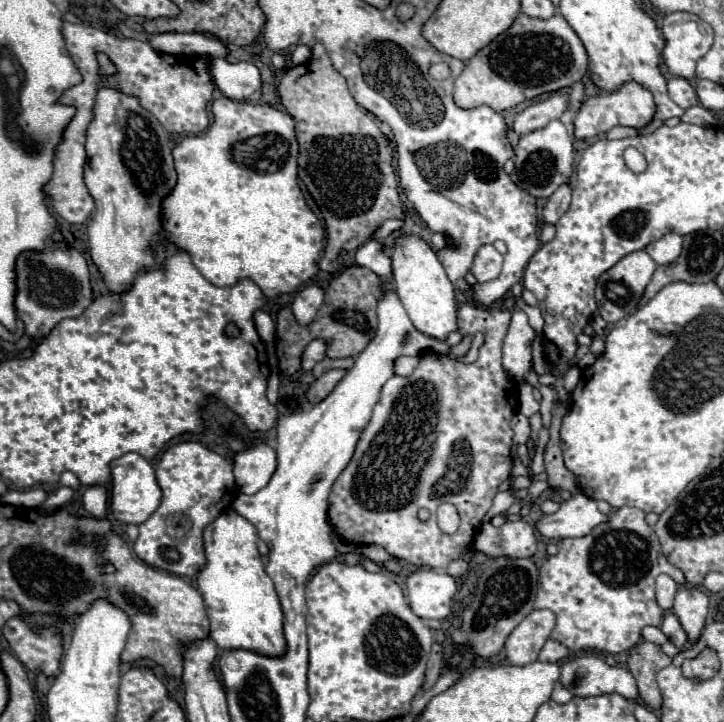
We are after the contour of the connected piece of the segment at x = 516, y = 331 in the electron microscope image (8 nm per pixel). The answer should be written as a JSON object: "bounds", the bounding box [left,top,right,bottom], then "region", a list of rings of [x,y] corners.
{"bounds":[502,311,536,381],"region":[[[524,311],[512,313],[512,323],[508,335],[504,339],[502,355],[504,355],[504,371],[510,379],[522,381],[524,373],[532,367],[532,341],[536,333],[528,325],[528,317]]]}

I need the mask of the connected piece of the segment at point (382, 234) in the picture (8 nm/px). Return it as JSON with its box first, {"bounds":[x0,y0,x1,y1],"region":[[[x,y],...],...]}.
{"bounds":[374,219,404,241],"region":[[[388,219],[388,221],[384,221],[384,223],[376,229],[374,237],[376,237],[376,239],[380,239],[380,241],[384,241],[390,233],[400,231],[400,229],[402,229],[402,225],[404,225],[404,219]]]}

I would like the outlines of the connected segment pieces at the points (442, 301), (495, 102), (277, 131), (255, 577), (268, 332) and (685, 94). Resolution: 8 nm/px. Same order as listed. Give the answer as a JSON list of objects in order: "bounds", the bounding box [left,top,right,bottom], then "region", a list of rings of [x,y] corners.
[{"bounds":[392,235,458,341],"region":[[[410,235],[396,241],[396,249],[392,253],[392,271],[396,281],[396,293],[410,321],[420,333],[438,341],[446,341],[452,331],[458,331],[458,325],[456,325],[458,303],[456,303],[454,287],[444,267],[436,259],[436,253],[420,237]]]},{"bounds":[454,13,586,111],"region":[[[520,13],[508,31],[498,35],[466,63],[454,81],[454,101],[464,109],[488,105],[496,111],[504,111],[542,93],[570,87],[586,73],[586,49],[562,15],[534,19]]]},{"bounds":[162,97,325,297],"region":[[[228,97],[216,99],[212,103],[212,113],[214,123],[206,133],[184,137],[172,151],[178,183],[162,203],[164,229],[170,241],[186,249],[198,271],[216,287],[252,279],[266,297],[294,293],[319,272],[318,260],[325,237],[322,222],[306,205],[298,185],[296,123],[282,109],[238,103]]]},{"bounds":[198,509,284,655],"region":[[[234,509],[222,513],[204,531],[206,567],[198,573],[198,589],[204,597],[208,619],[212,619],[210,637],[220,649],[248,649],[258,655],[284,655],[282,609],[274,583],[264,571],[260,559],[256,527]]]},{"bounds":[254,311,274,345],"region":[[[256,311],[256,315],[254,315],[254,321],[256,321],[256,331],[258,331],[258,335],[262,337],[262,341],[268,345],[268,343],[272,343],[274,341],[274,321],[272,321],[272,317],[266,313],[266,311]]]},{"bounds":[668,77,698,109],"region":[[[682,77],[668,79],[668,95],[682,109],[688,109],[692,105],[698,105],[698,95],[696,95],[692,83],[686,81],[686,79],[682,79]]]}]

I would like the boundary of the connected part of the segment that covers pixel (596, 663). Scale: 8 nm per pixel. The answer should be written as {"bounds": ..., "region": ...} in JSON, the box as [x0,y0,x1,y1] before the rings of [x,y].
{"bounds":[560,655,638,699],"region":[[[582,655],[562,663],[560,683],[578,697],[594,697],[618,693],[626,699],[636,699],[638,689],[632,673],[624,667],[610,667],[596,655]]]}

